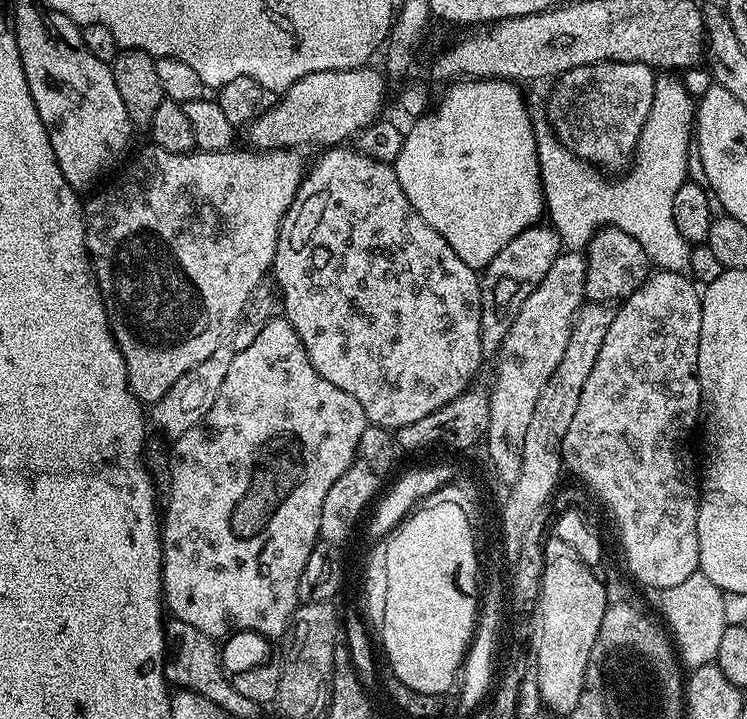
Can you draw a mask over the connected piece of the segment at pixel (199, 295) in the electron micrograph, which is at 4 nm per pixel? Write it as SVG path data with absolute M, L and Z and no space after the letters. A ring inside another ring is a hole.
M147 146L132 160L132 165L124 172L124 177L117 184L101 190L97 196L92 196L84 204L84 237L88 256L92 260L92 272L96 276L96 285L104 299L104 309L108 315L108 325L112 328L112 336L116 339L118 350L126 362L126 374L130 390L141 405L151 406L159 402L162 394L186 374L198 362L206 362L210 354L225 339L226 333L244 314L248 299L254 294L259 284L265 283L269 275L276 243L280 233L280 223L288 209L296 200L296 191L306 175L306 164L300 161L301 153L286 148L273 148L270 152L247 150L248 152L171 152L155 146Z

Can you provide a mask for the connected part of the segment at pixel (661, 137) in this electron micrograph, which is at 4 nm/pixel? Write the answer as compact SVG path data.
M664 74L657 79L654 86L654 102L642 126L636 155L632 157L630 167L619 178L605 178L593 165L577 160L574 153L568 152L566 146L559 143L553 148L537 147L546 216L547 219L552 219L549 220L551 227L555 228L561 241L566 245L567 251L584 252L588 243L592 241L594 233L607 226L630 234L630 238L634 238L634 242L638 242L638 246L646 250L649 261L657 269L665 272L688 272L693 245L688 244L686 238L678 234L678 226L674 226L674 194L678 194L678 186L682 186L690 176L688 151L691 153L694 148L697 101L688 93L687 86L672 76L675 75Z

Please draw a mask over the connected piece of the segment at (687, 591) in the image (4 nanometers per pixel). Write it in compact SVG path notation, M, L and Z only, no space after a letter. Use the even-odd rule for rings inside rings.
M698 570L678 586L661 589L658 596L681 663L689 669L713 663L719 640L727 628L724 620L724 593L721 589Z

